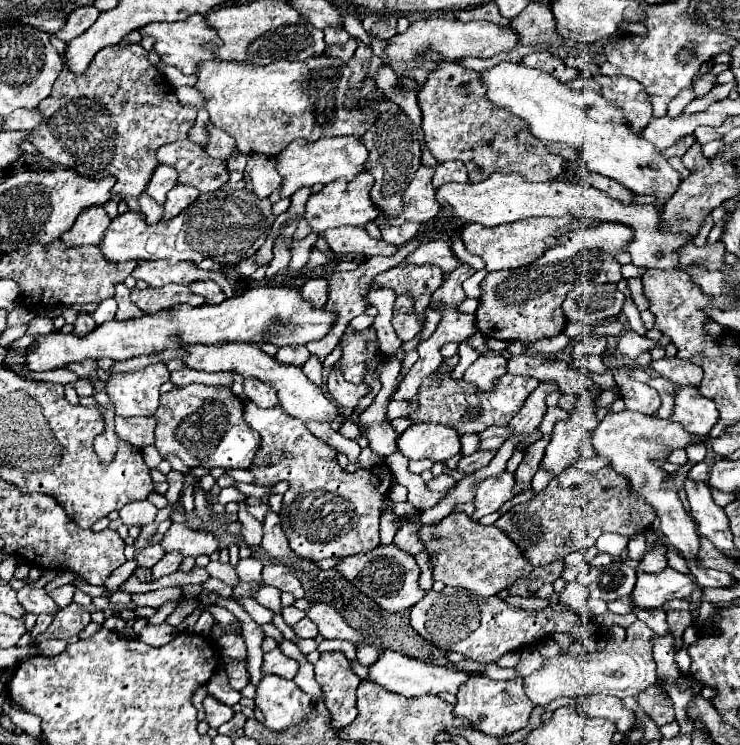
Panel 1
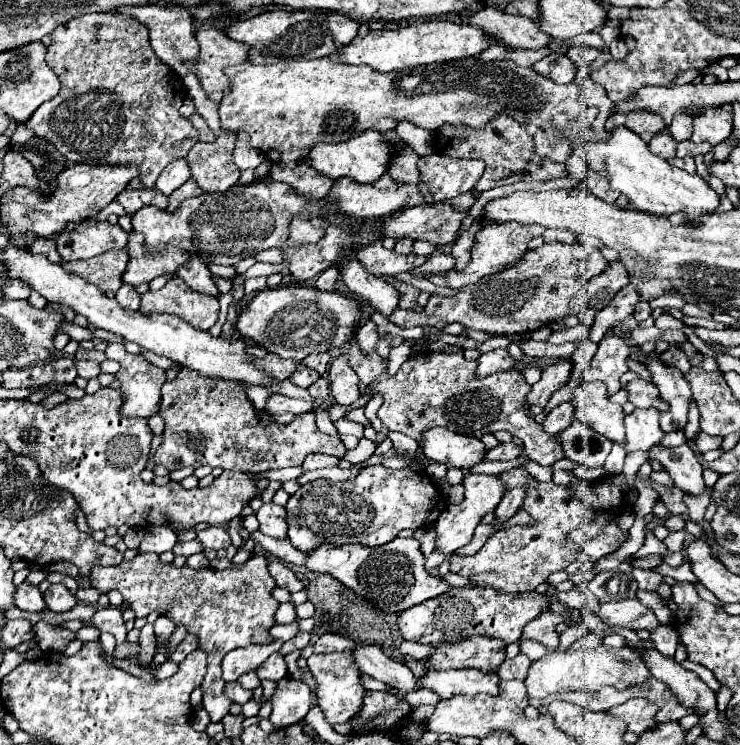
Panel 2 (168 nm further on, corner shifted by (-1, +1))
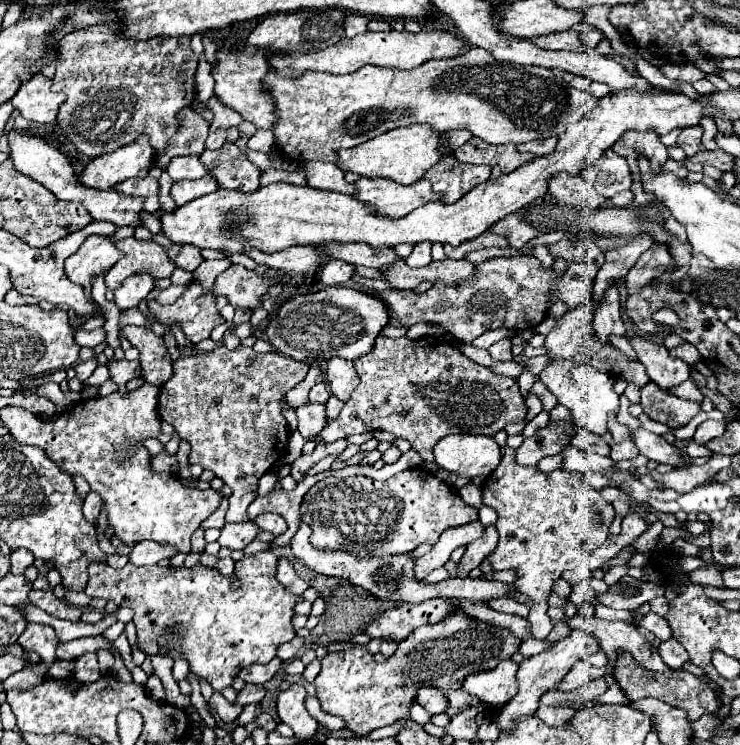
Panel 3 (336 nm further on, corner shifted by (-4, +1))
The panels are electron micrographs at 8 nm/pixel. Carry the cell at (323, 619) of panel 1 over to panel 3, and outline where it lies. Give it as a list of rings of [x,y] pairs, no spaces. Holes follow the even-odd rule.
[[[421,687],[419,695],[417,695],[417,703],[423,705],[431,715],[445,713],[449,707],[449,699],[445,697],[445,693],[441,693],[439,689],[433,689],[433,687]]]

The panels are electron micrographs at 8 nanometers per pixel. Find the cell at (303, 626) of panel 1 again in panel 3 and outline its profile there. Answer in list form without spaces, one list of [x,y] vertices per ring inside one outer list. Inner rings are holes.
[[[297,635],[295,639],[291,639],[291,641],[283,643],[283,645],[279,645],[277,657],[279,657],[283,663],[287,663],[287,661],[291,661],[293,657],[297,657],[297,655],[303,651],[303,647],[305,647],[305,639]]]

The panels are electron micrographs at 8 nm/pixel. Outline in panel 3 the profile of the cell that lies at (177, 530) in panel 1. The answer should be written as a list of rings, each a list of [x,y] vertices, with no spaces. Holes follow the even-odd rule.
[[[245,521],[245,523],[227,523],[221,529],[221,537],[219,537],[219,545],[225,545],[229,549],[245,549],[251,541],[255,541],[255,537],[259,535],[259,527],[253,521]]]

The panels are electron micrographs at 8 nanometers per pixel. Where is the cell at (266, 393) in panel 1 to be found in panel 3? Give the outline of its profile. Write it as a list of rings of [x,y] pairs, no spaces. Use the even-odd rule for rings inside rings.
[[[309,403],[309,405],[297,407],[295,413],[297,413],[297,419],[299,419],[297,429],[303,435],[303,439],[307,439],[307,441],[317,437],[327,425],[325,405],[321,405],[321,403]]]

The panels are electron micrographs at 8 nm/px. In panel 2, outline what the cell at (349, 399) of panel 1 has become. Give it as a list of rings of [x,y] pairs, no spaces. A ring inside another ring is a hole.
[[[340,355],[332,361],[328,381],[332,397],[338,405],[350,407],[360,399],[360,383],[356,381],[356,373],[348,365],[348,355]]]

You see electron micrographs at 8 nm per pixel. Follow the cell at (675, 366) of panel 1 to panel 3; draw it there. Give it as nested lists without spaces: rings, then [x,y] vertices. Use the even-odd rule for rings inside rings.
[[[681,343],[679,347],[671,349],[669,353],[671,353],[673,357],[677,357],[677,359],[685,361],[687,365],[701,361],[701,357],[699,357],[699,351],[697,351],[697,349],[695,349],[695,345],[691,345],[691,343]]]

